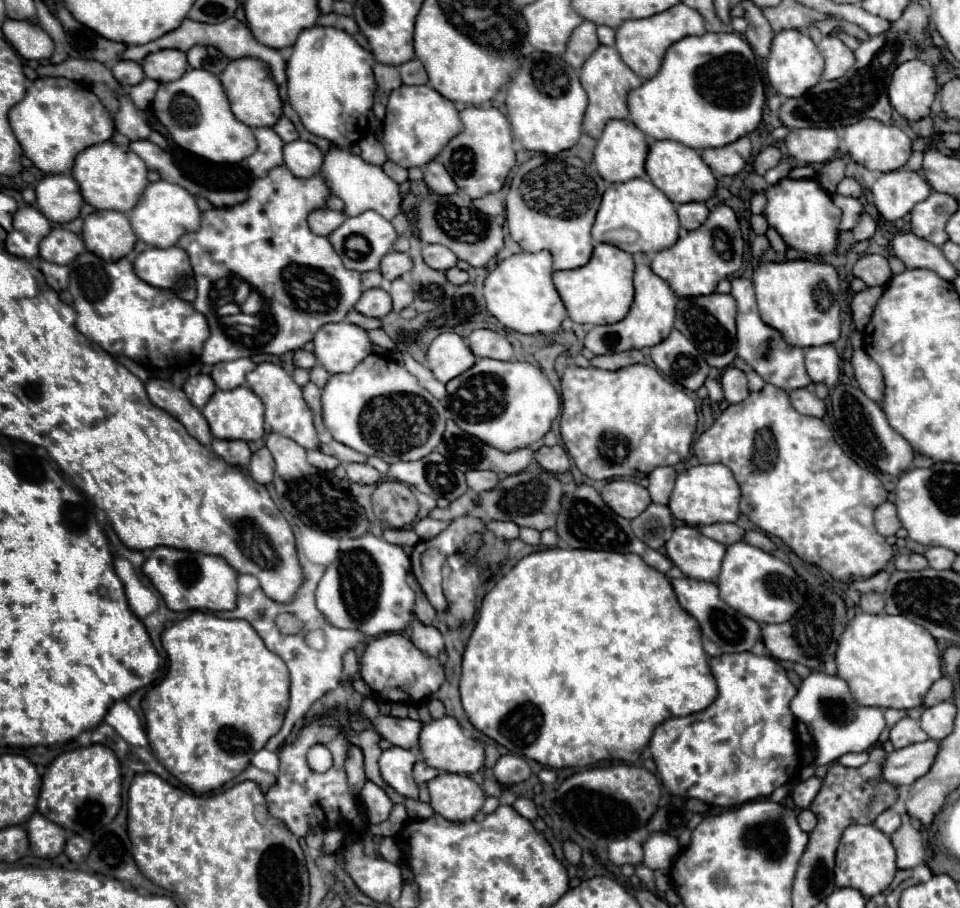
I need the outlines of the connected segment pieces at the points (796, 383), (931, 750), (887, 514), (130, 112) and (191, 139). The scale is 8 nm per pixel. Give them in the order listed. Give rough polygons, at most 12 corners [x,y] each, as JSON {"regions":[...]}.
{"regions":[[[731,281],[737,357],[767,383],[811,385],[801,347],[761,321],[753,283]],[[929,739],[885,757],[881,777],[911,785],[931,769],[939,743]],[[885,501],[875,509],[877,529],[899,529],[893,503]],[[129,95],[113,115],[115,129],[131,141],[147,139],[149,125]],[[187,69],[151,107],[179,147],[239,163],[257,149],[221,81]]]}

